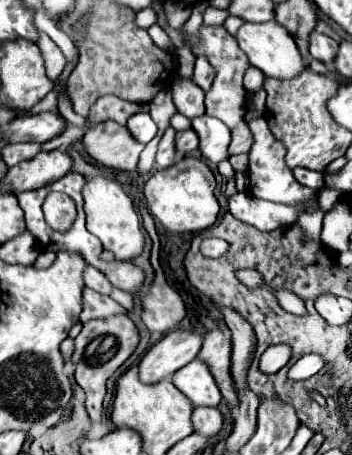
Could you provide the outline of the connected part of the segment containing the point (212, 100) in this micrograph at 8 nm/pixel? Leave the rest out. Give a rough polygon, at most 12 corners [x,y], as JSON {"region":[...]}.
{"region":[[202,25],[188,43],[216,71],[206,115],[232,131],[230,153],[248,153],[244,73],[250,61],[224,27]]}

